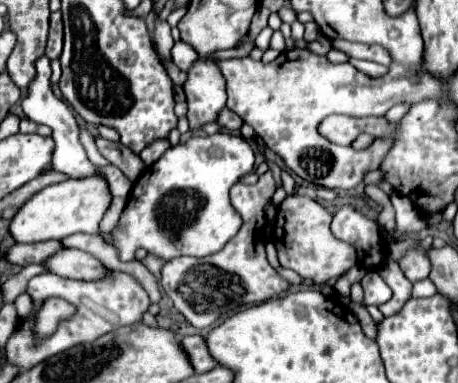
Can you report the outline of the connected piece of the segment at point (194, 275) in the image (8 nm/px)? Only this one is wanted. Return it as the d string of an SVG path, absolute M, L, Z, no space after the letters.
M271 170L265 172L263 176L259 176L257 184L243 184L243 182L235 182L231 188L231 204L233 208L241 214L243 218L243 226L239 230L239 234L229 240L227 248L205 256L205 258L191 258L191 256L181 256L181 258L173 258L169 260L163 270L161 270L161 286L165 290L165 294L173 300L175 308L195 326L195 328L209 328L213 324L217 324L223 316L237 312L237 308L247 306L247 304L261 304L281 292L285 292L289 288L289 284L271 268L271 264L267 262L265 256L265 244L259 244L261 240L261 228L265 224L265 212L263 206L267 204L267 200L273 196L275 192L275 180L271 176Z

